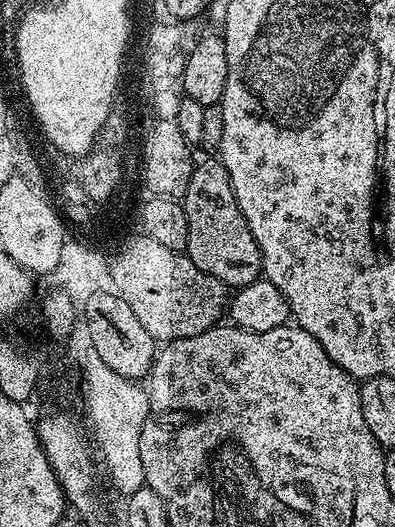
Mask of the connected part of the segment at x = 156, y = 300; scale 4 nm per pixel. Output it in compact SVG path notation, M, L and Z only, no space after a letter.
M137 235L131 242L132 245L117 257L110 275L116 284L115 292L130 303L130 311L138 315L142 327L146 327L157 342L167 343L198 335L213 329L225 316L225 285L214 279L214 275L198 271L187 252L170 251L170 247L162 247L162 243L147 235Z

